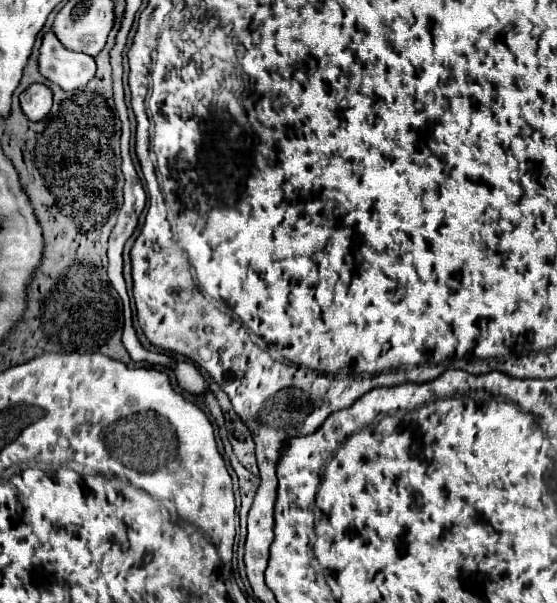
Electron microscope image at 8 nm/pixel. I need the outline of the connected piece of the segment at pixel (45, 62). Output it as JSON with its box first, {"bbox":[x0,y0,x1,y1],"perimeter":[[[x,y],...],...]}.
{"bbox":[38,32,96,92],"perimeter":[[[52,32],[44,34],[38,68],[46,80],[58,84],[66,92],[86,86],[96,74],[96,64],[92,56],[66,50]]]}

